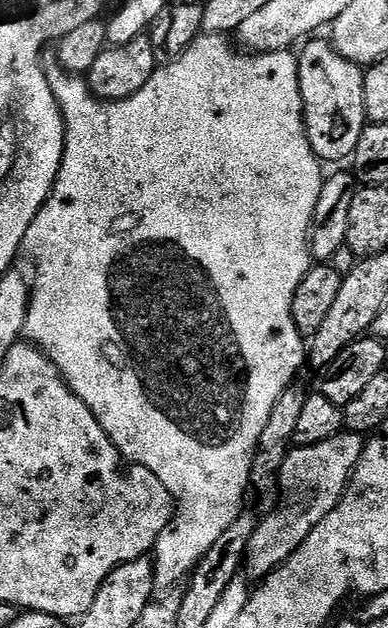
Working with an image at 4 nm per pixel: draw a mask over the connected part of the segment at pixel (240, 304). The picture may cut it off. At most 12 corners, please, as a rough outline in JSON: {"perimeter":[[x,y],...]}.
{"perimeter":[[200,34],[67,135],[26,337],[237,520],[305,366],[325,166],[298,57]]}

